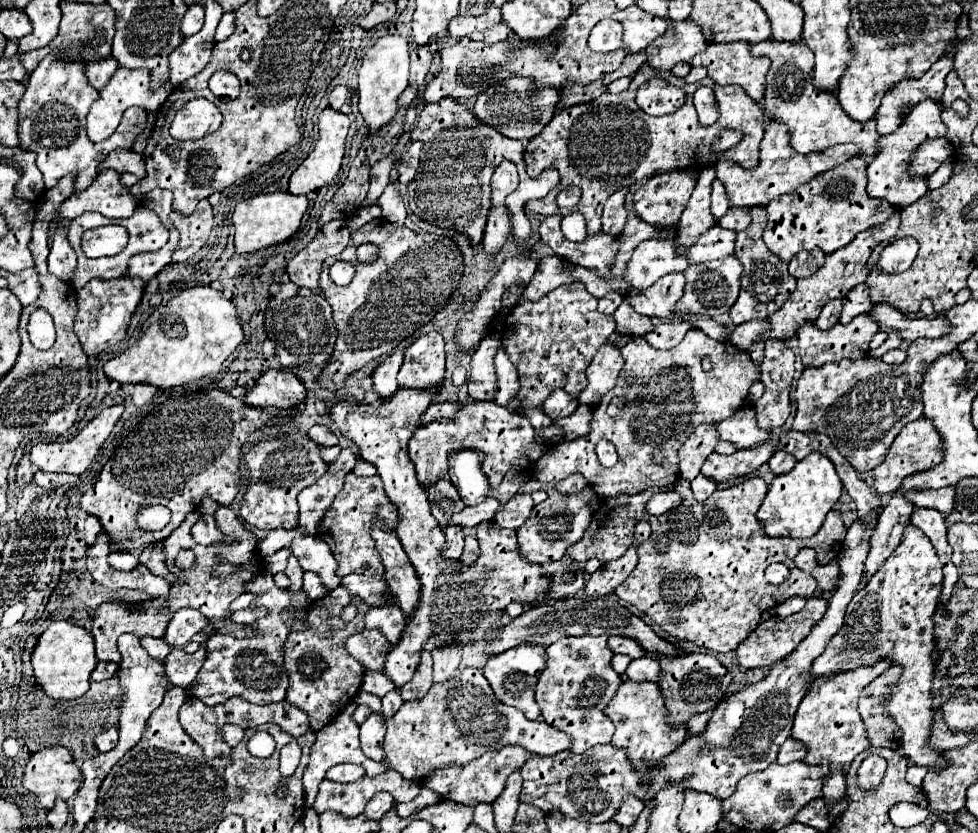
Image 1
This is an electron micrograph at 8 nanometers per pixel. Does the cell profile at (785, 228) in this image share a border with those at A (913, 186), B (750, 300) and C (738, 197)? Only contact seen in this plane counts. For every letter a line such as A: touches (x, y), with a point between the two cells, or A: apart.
A: touches (871, 195)
B: touches (764, 240)
C: touches (812, 179)

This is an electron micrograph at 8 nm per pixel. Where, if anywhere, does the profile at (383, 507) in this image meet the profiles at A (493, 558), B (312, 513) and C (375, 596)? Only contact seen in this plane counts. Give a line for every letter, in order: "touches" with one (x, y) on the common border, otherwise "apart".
A: touches (390, 500)
B: touches (332, 501)
C: touches (362, 574)

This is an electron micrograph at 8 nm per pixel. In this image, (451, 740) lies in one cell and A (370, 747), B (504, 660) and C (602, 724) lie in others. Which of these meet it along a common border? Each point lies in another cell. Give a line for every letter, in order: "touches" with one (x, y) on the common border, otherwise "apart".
A: touches (383, 741)
B: touches (502, 702)
C: touches (558, 729)

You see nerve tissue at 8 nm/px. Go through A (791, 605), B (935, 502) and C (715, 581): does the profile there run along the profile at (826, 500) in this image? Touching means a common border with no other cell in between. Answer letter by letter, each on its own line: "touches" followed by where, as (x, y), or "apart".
A: apart
B: apart
C: touches (785, 536)

